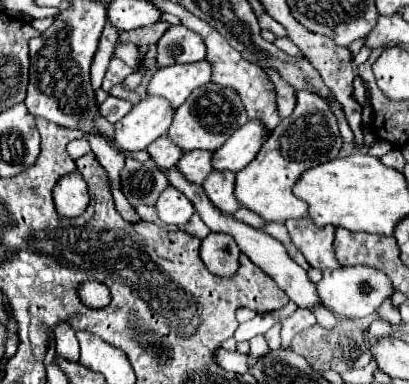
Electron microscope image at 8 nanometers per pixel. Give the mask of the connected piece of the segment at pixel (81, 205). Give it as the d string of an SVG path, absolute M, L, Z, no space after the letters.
M79 170L65 174L53 188L55 208L61 216L73 218L85 212L89 204L89 190L83 174Z

